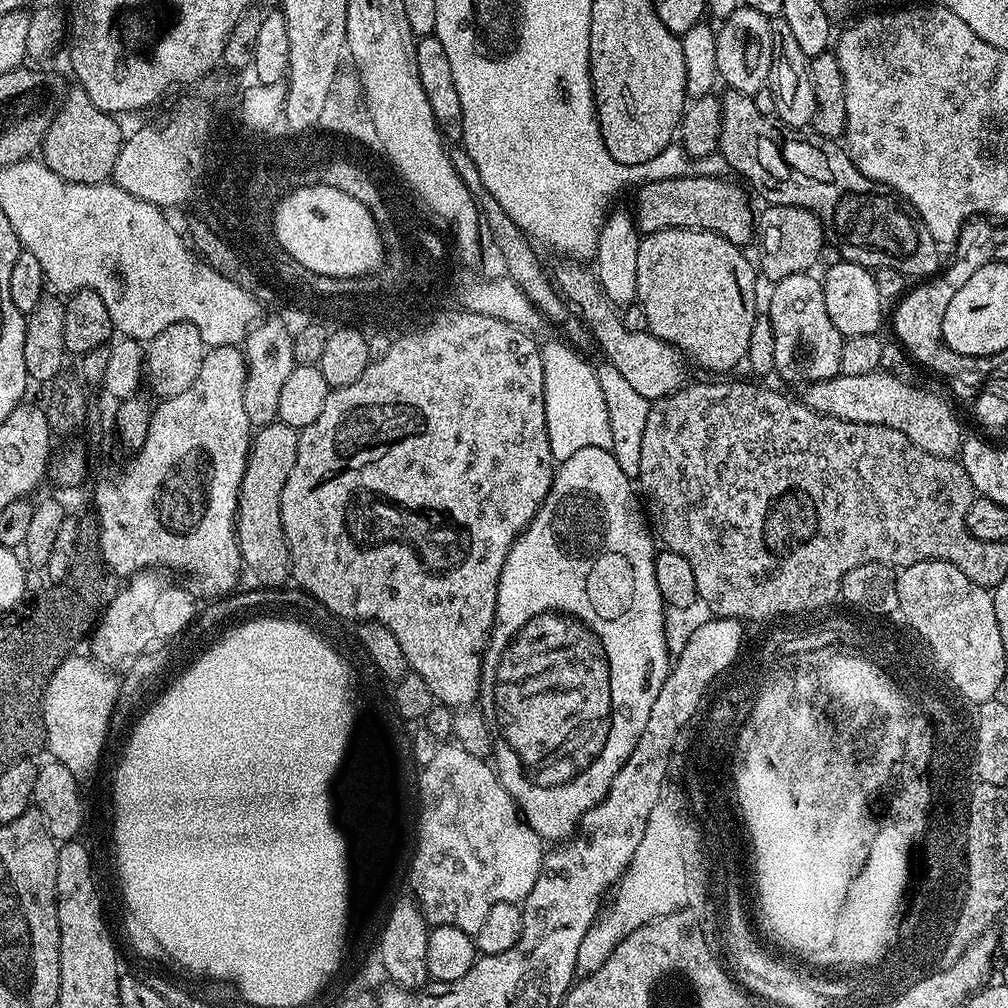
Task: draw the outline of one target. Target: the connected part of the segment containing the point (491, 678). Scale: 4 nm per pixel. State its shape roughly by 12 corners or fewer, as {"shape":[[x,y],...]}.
{"shape":[[586,446],[502,566],[478,708],[545,841],[668,677],[654,532]]}

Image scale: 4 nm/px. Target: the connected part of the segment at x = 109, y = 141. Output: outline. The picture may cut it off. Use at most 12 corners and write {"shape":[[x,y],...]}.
{"shape":[[72,86],[44,135],[44,165],[70,184],[105,183],[119,119]]}

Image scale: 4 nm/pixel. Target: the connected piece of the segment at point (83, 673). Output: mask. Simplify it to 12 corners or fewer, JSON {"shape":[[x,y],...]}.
{"shape":[[68,656],[44,691],[51,759],[78,781],[105,755],[121,681]]}

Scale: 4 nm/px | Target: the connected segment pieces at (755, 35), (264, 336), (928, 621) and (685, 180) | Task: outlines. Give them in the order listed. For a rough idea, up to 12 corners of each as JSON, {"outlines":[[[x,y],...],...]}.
{"outlines":[[[747,6],[719,25],[719,79],[751,97],[772,65],[769,17]],[[263,320],[242,341],[253,429],[277,423],[296,369],[291,327]],[[945,560],[896,577],[898,600],[965,700],[1004,680],[992,592]],[[653,178],[635,189],[641,233],[703,228],[754,240],[739,183]]]}

